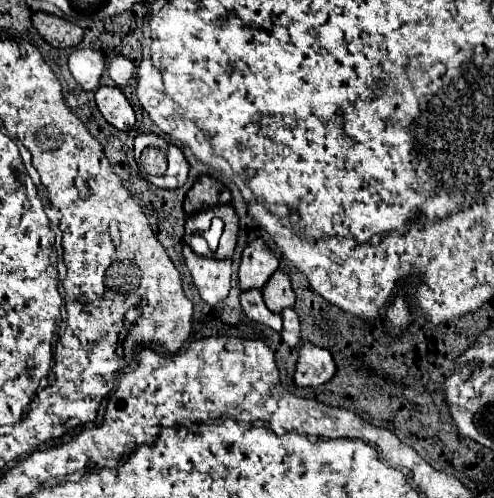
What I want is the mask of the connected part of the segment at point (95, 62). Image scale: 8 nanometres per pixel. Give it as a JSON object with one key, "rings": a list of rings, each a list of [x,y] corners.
{"rings":[[[77,49],[69,55],[69,71],[85,91],[95,91],[103,73],[103,55],[93,49]]]}

